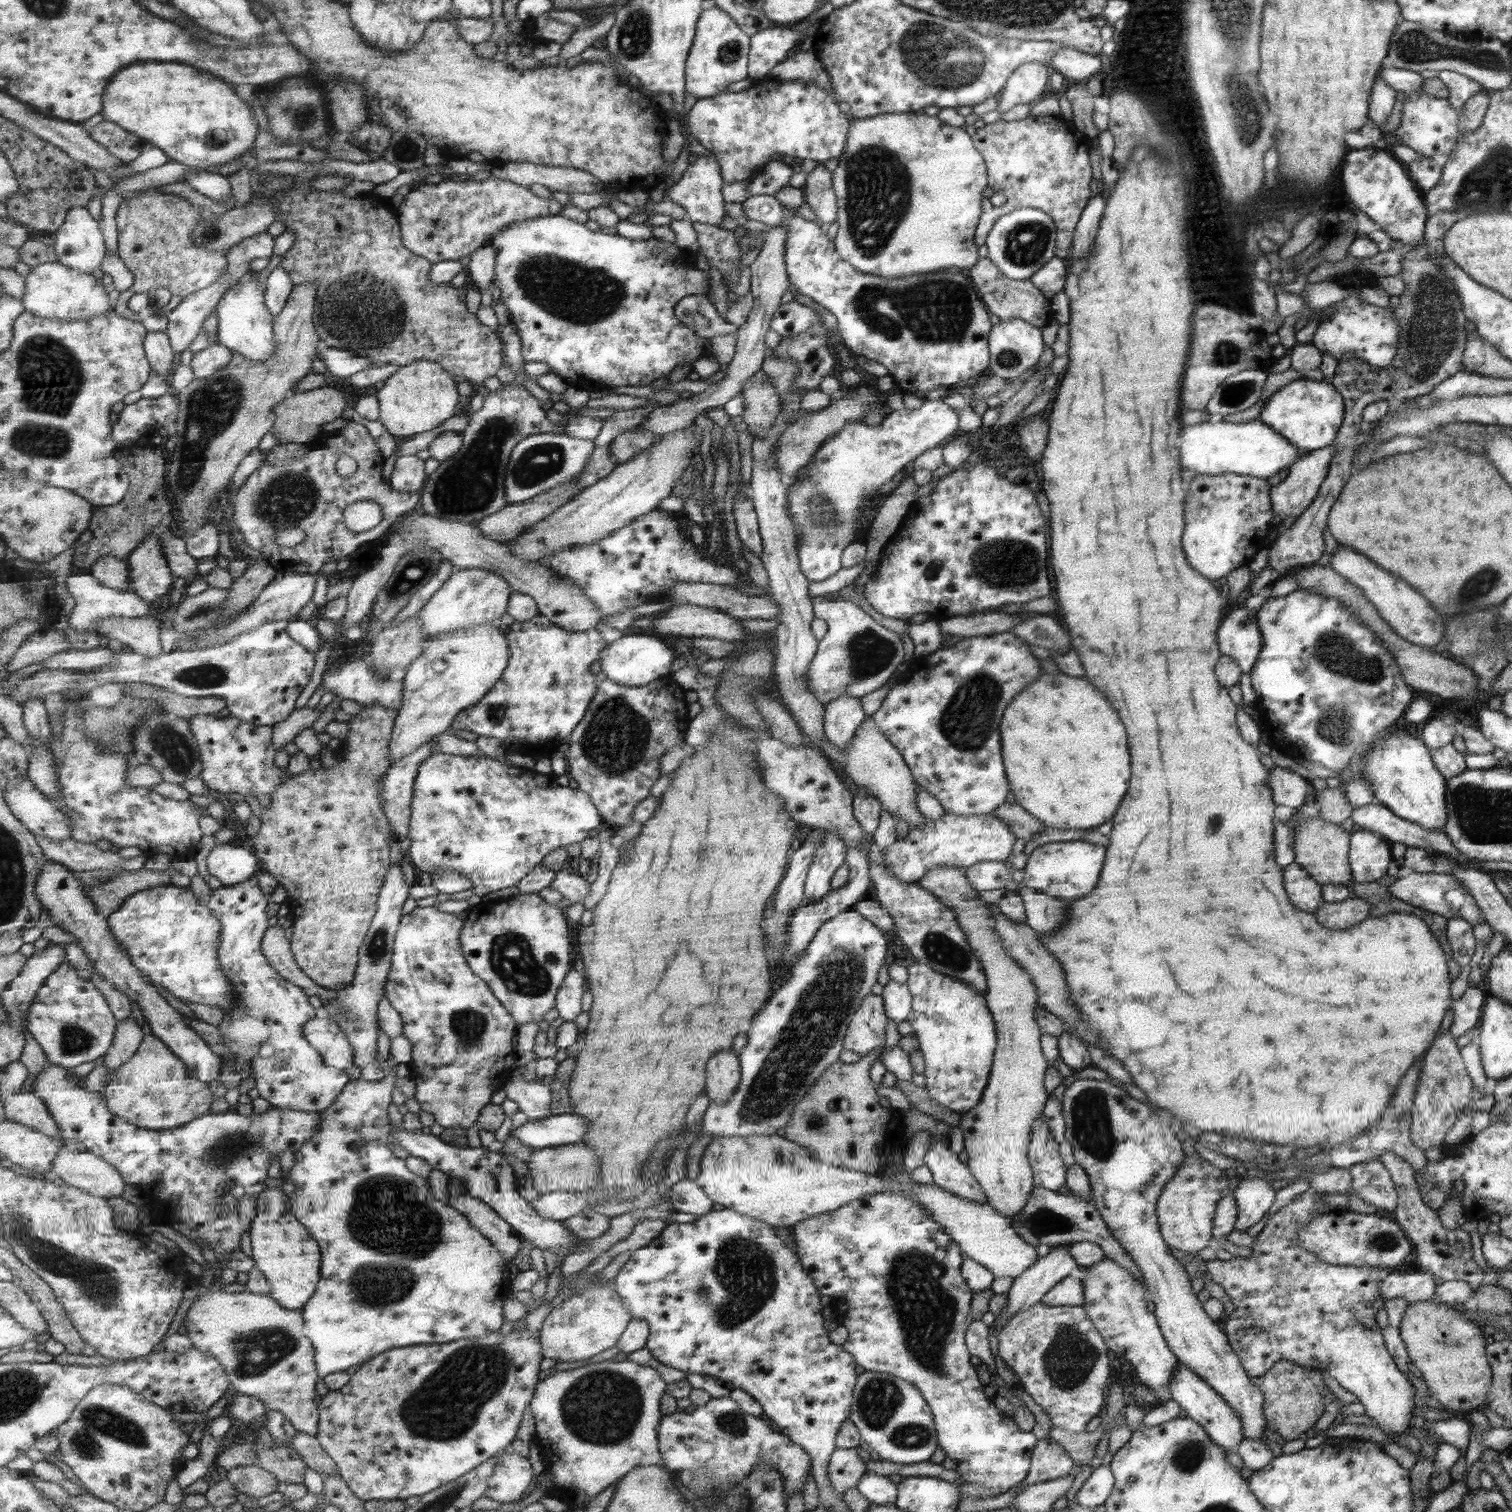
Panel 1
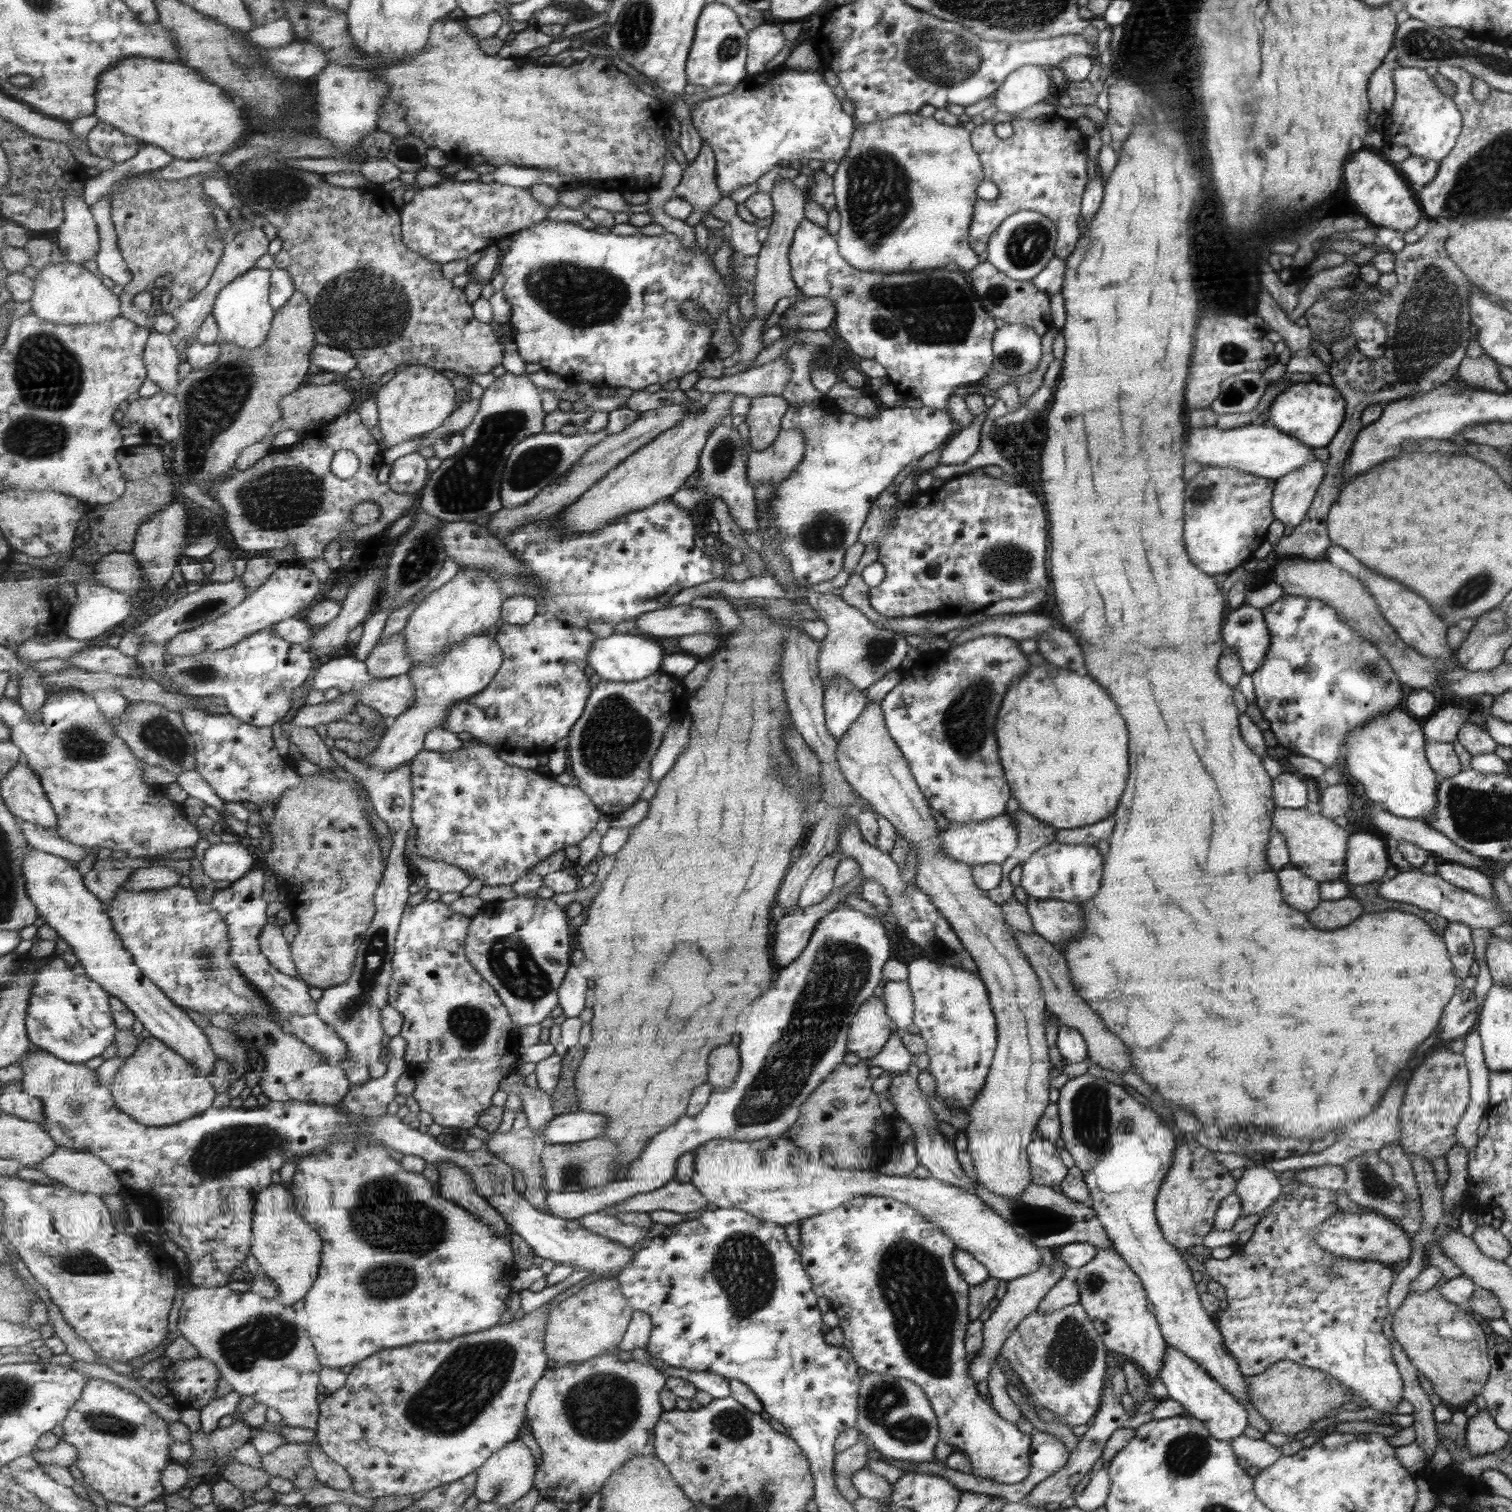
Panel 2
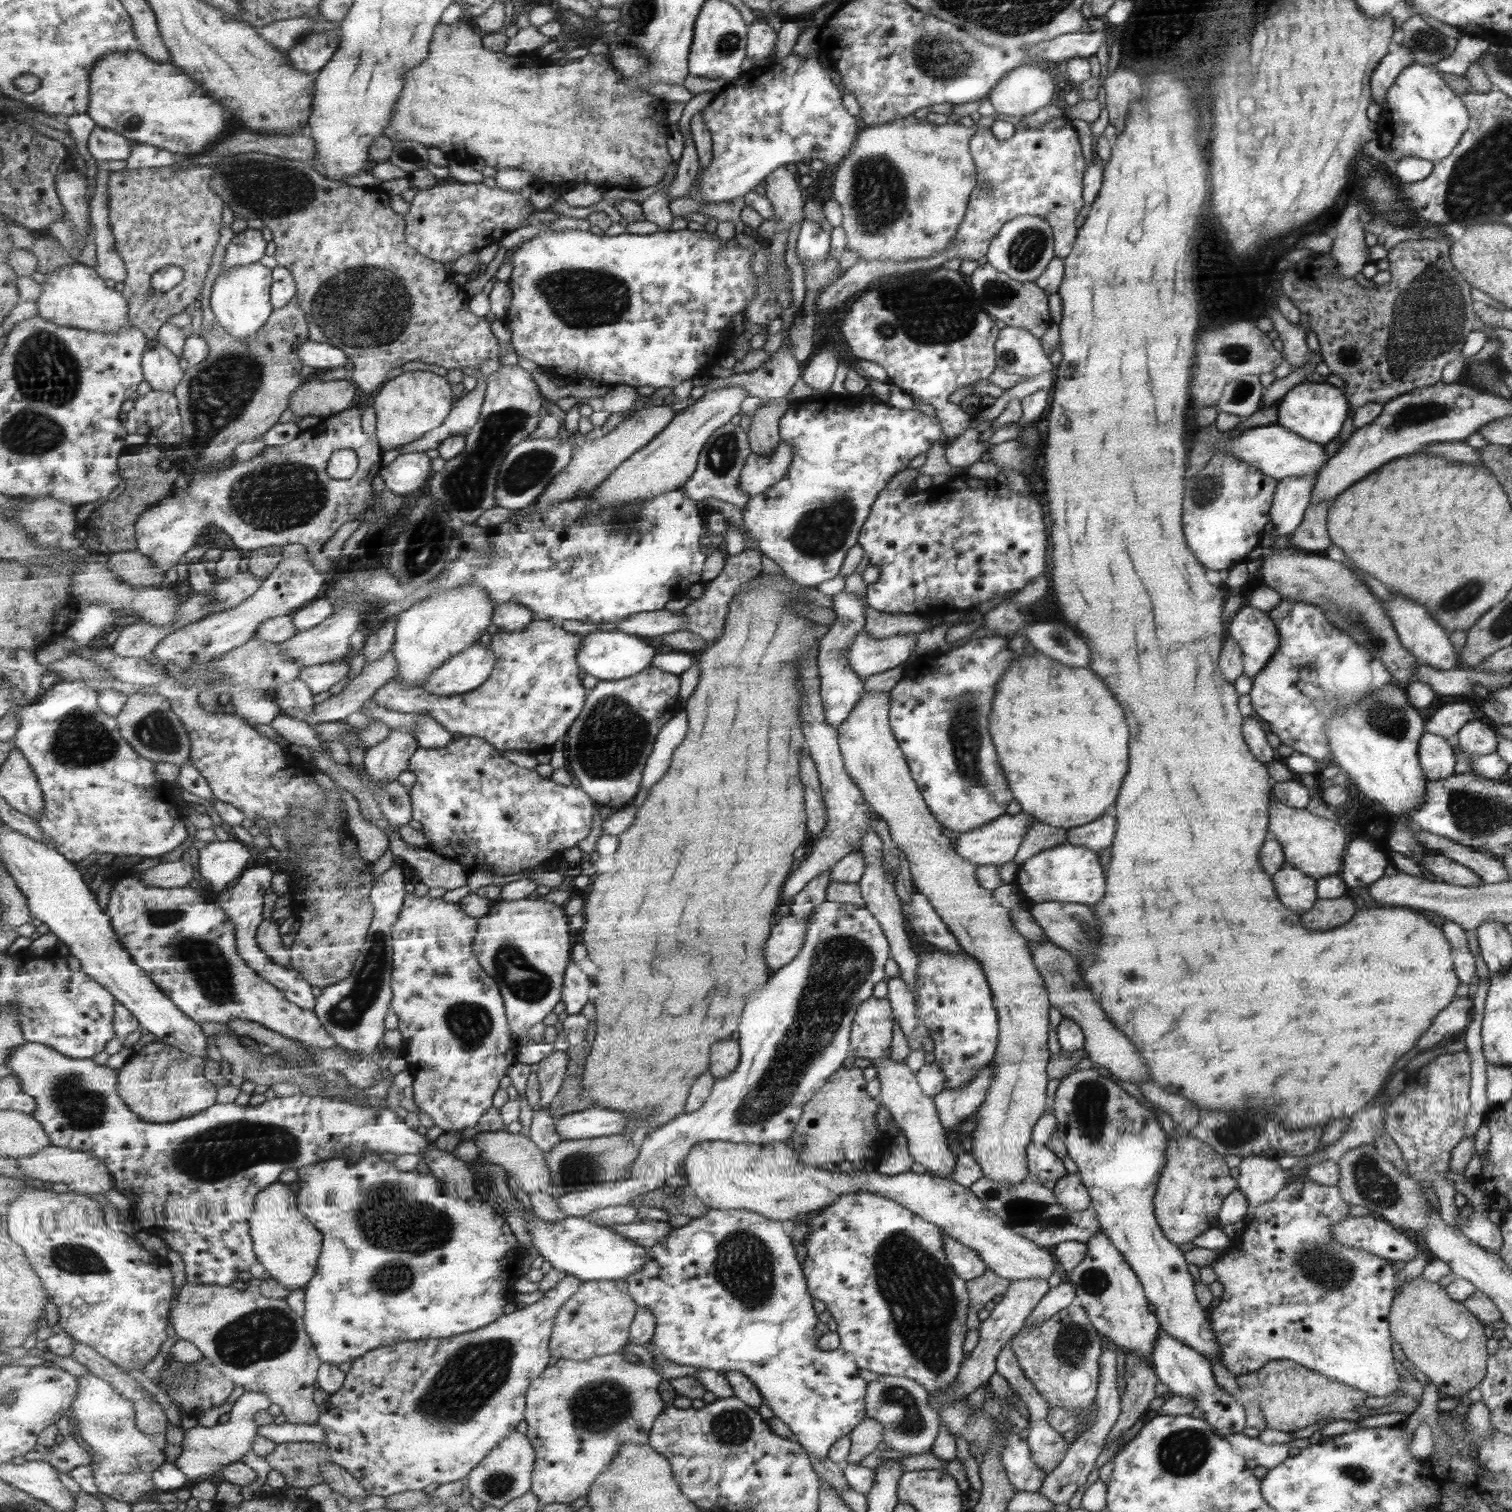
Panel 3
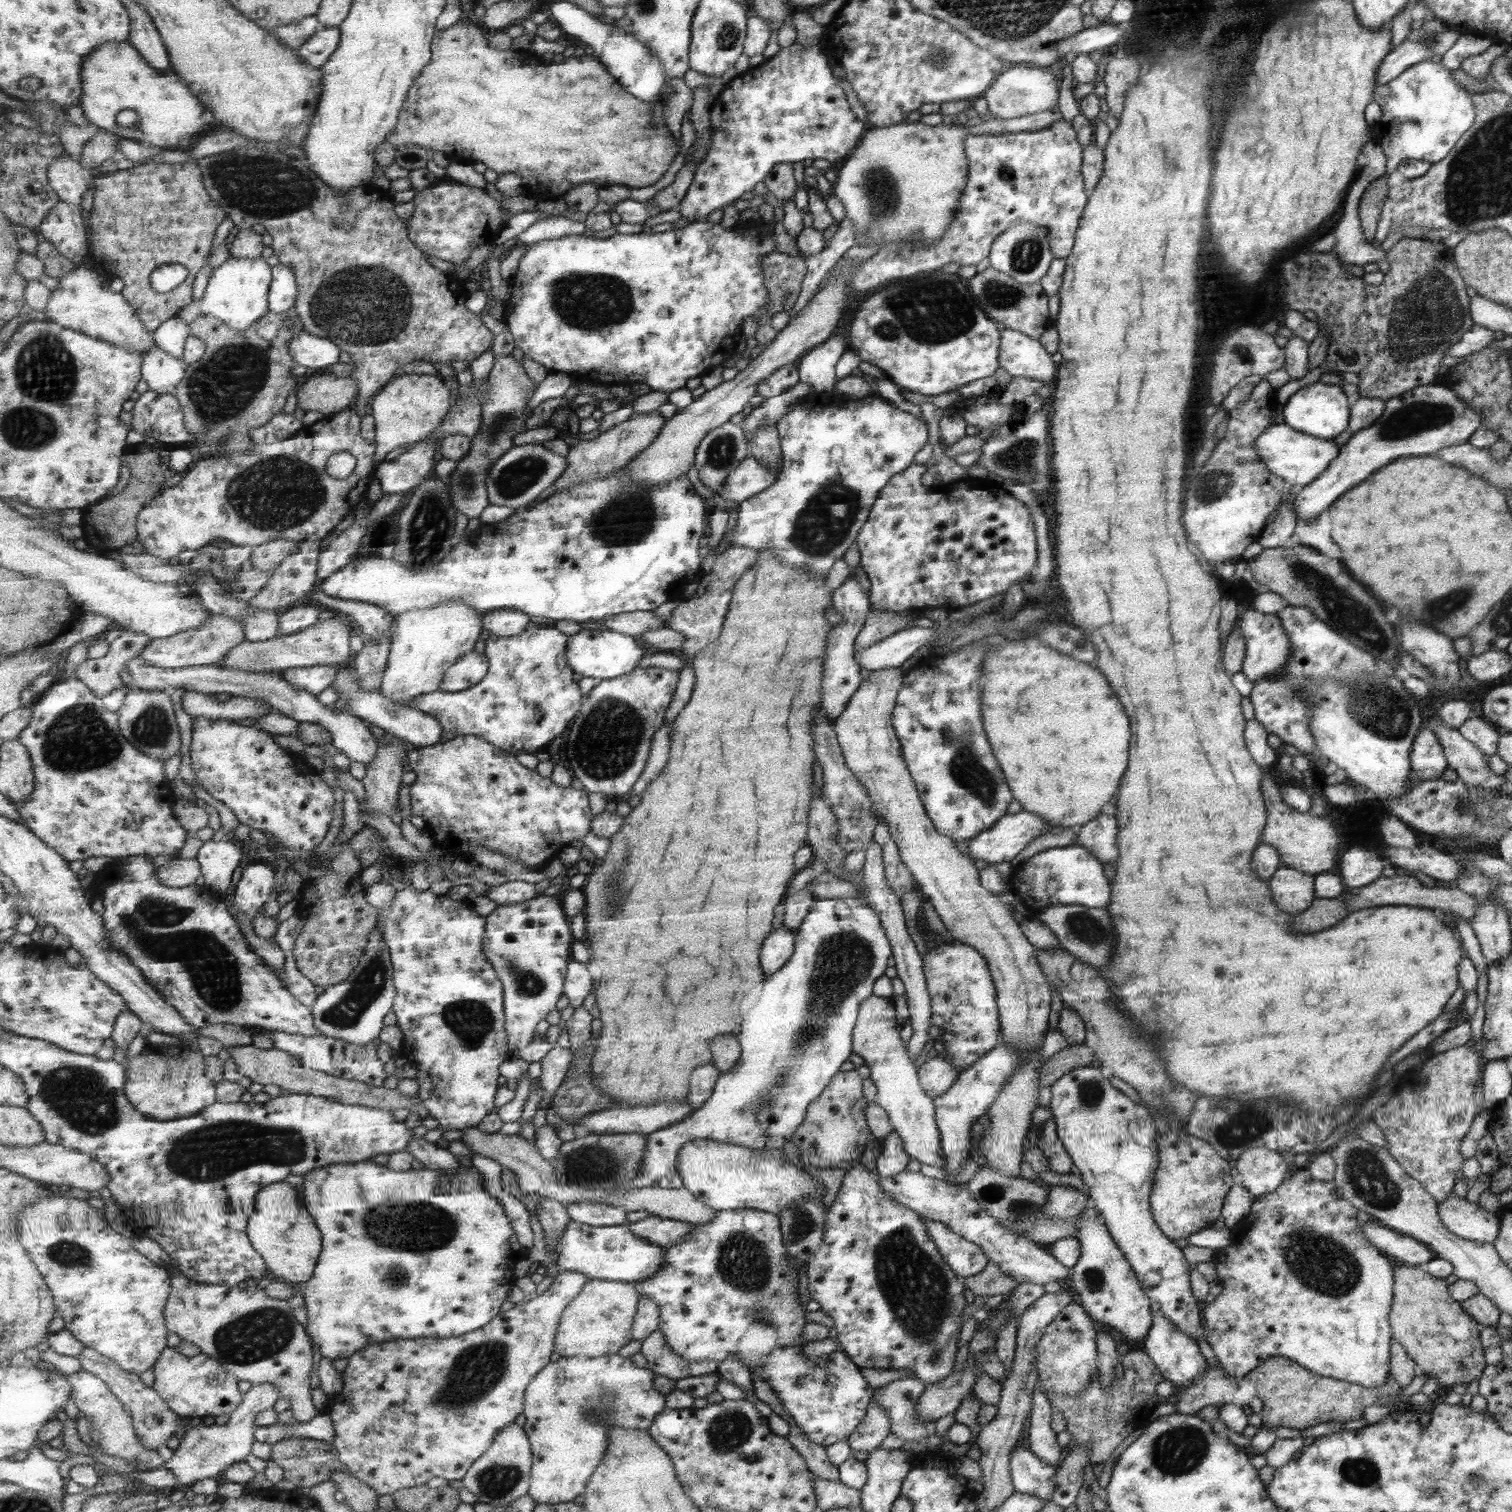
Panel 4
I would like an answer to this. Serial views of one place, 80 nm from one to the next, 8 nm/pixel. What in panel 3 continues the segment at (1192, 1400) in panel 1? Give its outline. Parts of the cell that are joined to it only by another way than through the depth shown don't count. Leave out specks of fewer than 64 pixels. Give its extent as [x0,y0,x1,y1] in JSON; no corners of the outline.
[1151,1329,1245,1436]

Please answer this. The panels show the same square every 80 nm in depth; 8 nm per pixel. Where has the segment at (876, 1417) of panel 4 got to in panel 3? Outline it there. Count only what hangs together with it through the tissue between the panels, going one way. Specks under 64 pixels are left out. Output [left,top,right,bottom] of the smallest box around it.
[845,1418,883,1464]

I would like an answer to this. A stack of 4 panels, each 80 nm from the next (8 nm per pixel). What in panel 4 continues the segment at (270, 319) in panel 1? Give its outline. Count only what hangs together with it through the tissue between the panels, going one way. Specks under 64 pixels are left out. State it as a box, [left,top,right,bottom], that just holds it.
[177,256,273,330]

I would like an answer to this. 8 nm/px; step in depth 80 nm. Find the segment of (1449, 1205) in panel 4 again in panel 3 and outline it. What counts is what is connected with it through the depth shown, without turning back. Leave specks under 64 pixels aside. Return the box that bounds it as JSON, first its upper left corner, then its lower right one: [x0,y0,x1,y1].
[1455,1213,1502,1252]

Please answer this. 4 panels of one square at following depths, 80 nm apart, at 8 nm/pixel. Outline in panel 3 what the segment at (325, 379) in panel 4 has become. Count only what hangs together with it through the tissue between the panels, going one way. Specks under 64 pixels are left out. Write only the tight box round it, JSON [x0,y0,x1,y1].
[289,380,357,419]

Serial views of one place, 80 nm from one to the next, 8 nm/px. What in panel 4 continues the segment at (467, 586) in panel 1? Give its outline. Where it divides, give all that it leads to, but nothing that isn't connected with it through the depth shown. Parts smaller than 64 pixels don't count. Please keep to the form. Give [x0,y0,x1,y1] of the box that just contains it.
[380,600,484,707]

